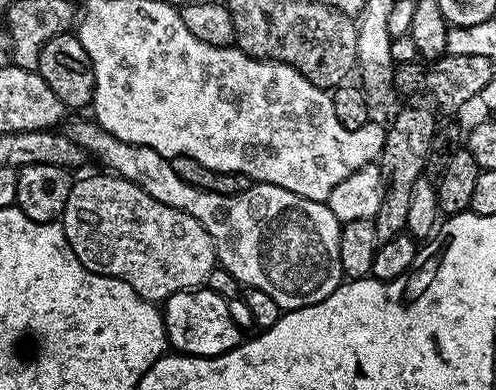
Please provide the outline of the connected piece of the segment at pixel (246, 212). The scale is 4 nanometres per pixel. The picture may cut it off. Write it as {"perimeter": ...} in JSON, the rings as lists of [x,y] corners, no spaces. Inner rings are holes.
{"perimeter":[[[94,120],[75,121],[71,126],[66,126],[65,132],[94,160],[96,157],[107,168],[104,170],[110,171],[114,176],[124,177],[134,185],[139,185],[141,191],[145,191],[145,195],[153,195],[157,203],[165,203],[169,207],[193,215],[193,219],[197,219],[213,239],[218,264],[231,272],[240,286],[265,291],[265,295],[273,298],[273,303],[277,303],[280,310],[290,311],[313,303],[321,303],[321,299],[333,295],[335,288],[344,280],[339,250],[341,223],[335,218],[333,211],[329,211],[326,203],[293,195],[293,191],[285,191],[285,187],[262,183],[252,183],[249,191],[233,195],[205,191],[185,183],[185,179],[181,179],[181,175],[173,171],[168,158],[162,157],[157,151],[144,145],[134,145],[117,139]]]}

